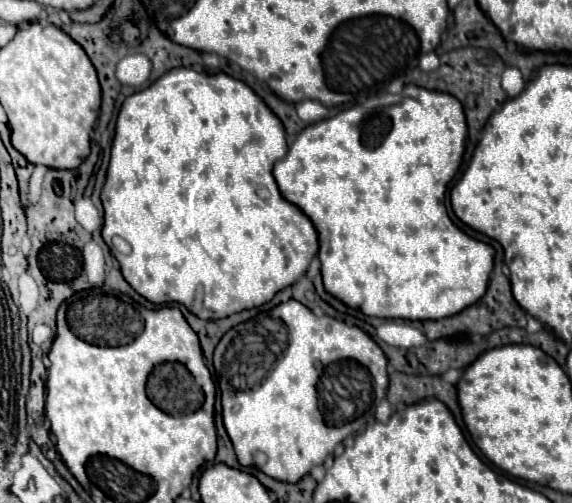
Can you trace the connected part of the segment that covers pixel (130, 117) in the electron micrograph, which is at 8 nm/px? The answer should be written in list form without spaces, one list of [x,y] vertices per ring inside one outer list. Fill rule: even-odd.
[[[174,68],[160,76],[156,82],[152,82],[148,88],[128,96],[120,108],[118,120],[116,120],[116,132],[112,140],[112,152],[110,152],[110,166],[106,172],[106,184],[102,188],[100,200],[104,206],[104,226],[102,226],[102,238],[108,244],[110,252],[120,262],[120,272],[124,280],[148,302],[152,304],[164,304],[164,302],[178,302],[186,306],[194,316],[202,320],[220,320],[226,316],[232,316],[242,310],[258,308],[274,298],[276,292],[280,292],[286,286],[292,286],[300,276],[304,276],[306,268],[310,266],[312,258],[318,252],[318,234],[312,226],[312,222],[300,212],[298,206],[286,202],[280,196],[280,190],[272,176],[272,166],[276,160],[280,160],[288,146],[286,146],[286,132],[282,122],[274,116],[274,112],[240,80],[234,80],[226,74],[206,74],[196,72],[192,68]],[[120,236],[130,246],[130,254],[120,254],[112,246],[112,238]]]

